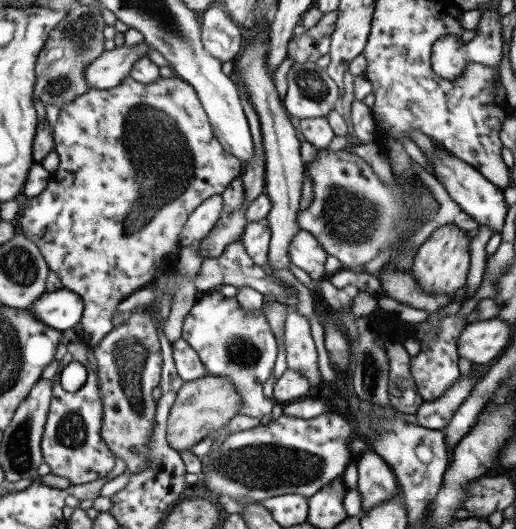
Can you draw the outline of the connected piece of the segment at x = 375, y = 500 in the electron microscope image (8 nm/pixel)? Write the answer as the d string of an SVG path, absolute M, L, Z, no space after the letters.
M365 451L353 460L357 472L357 487L361 496L360 513L379 505L397 493L398 486L390 466L373 451Z

